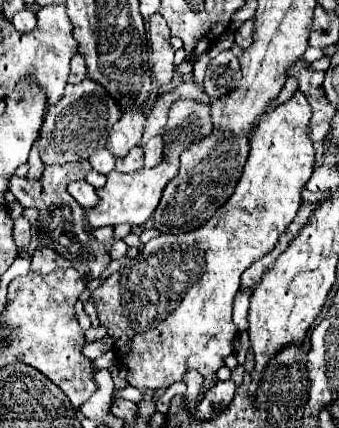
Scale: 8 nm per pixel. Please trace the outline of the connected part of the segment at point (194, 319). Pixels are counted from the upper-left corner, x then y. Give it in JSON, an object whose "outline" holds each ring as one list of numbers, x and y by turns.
{"outline":[[298,92,286,104,264,116,250,136,248,162,226,204,198,230,152,238,136,258,124,258,120,270,92,292,100,324,106,328,106,334,114,338,116,360,128,370,126,380,130,386,138,390,168,388,180,382,186,370,196,370,204,376,202,396,218,382,216,372,224,366,224,358,234,352,232,340,238,334,232,324,232,304,240,288,240,274,276,246,278,236,294,220,300,206,300,192,312,174,316,152,308,138,308,118,310,104,304,94]]}

